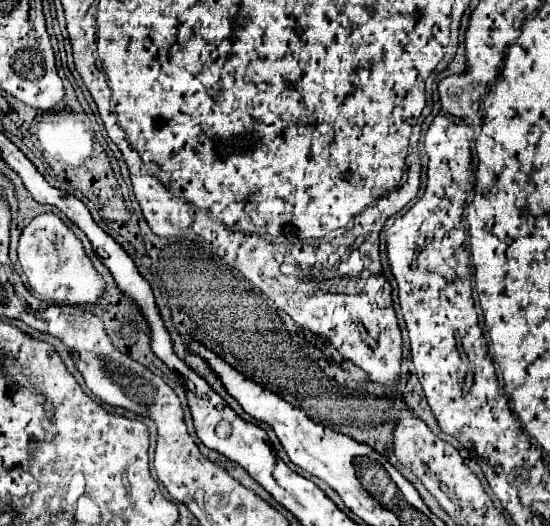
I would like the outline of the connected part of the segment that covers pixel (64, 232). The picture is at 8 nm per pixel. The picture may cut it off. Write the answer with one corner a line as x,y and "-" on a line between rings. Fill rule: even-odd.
41,213
23,229
17,253
31,289
43,299
73,305
97,303
103,299
105,279
93,267
81,239
55,213

